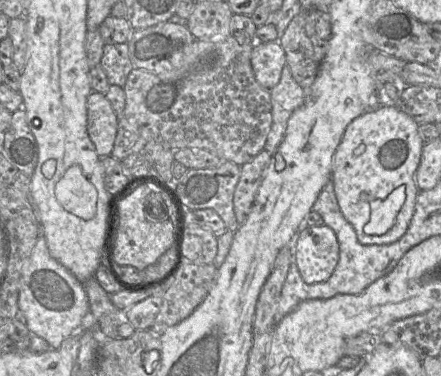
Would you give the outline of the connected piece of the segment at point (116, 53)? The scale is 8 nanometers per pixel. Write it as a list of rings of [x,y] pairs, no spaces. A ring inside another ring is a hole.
[[[127,43],[105,44],[100,65],[110,85],[123,87],[133,66]]]

